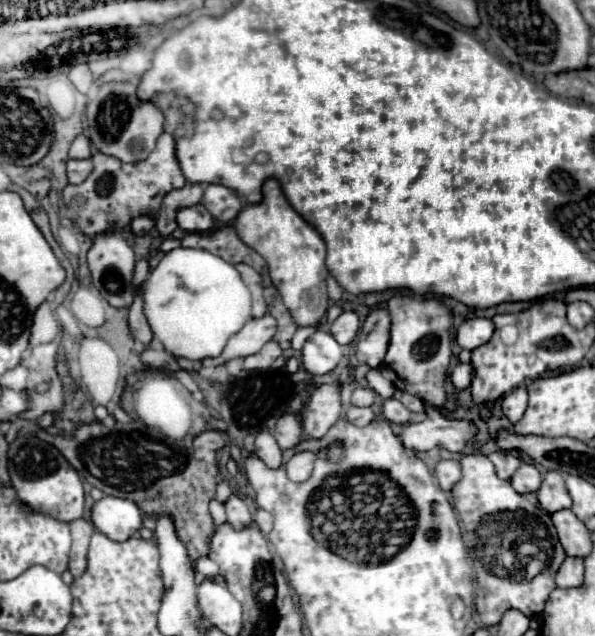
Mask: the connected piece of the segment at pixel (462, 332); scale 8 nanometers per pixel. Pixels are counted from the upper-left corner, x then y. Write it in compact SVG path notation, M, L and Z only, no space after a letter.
M475 317L475 319L465 319L459 329L457 329L457 343L463 349L475 349L483 343L487 343L493 335L495 327L491 319L483 319L483 317Z

